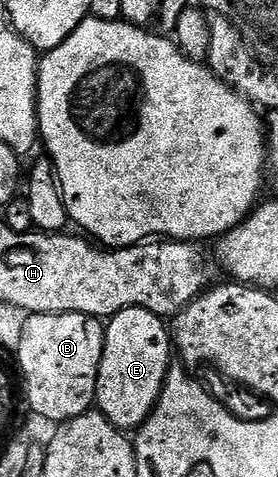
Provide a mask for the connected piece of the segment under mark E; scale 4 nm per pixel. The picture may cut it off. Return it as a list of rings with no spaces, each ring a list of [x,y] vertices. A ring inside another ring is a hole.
[[[127,307],[111,316],[104,329],[104,352],[96,386],[95,406],[100,414],[125,433],[139,429],[160,400],[173,359],[170,327],[161,316],[141,307]]]

